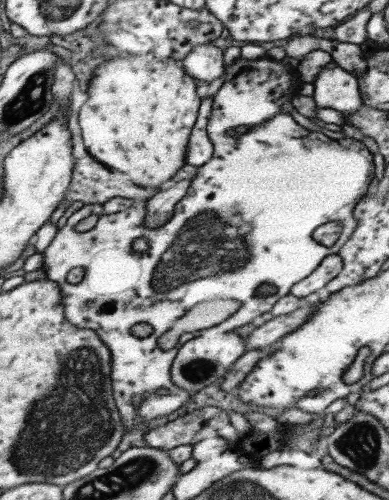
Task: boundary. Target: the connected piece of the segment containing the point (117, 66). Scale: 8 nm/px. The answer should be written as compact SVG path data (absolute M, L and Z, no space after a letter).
M125 53L123 57L103 61L93 71L87 85L87 99L77 111L80 144L95 161L119 172L127 183L147 189L151 196L160 191L160 185L171 179L185 164L187 140L200 105L200 97L197 96L195 87L193 77L183 71L179 60Z

